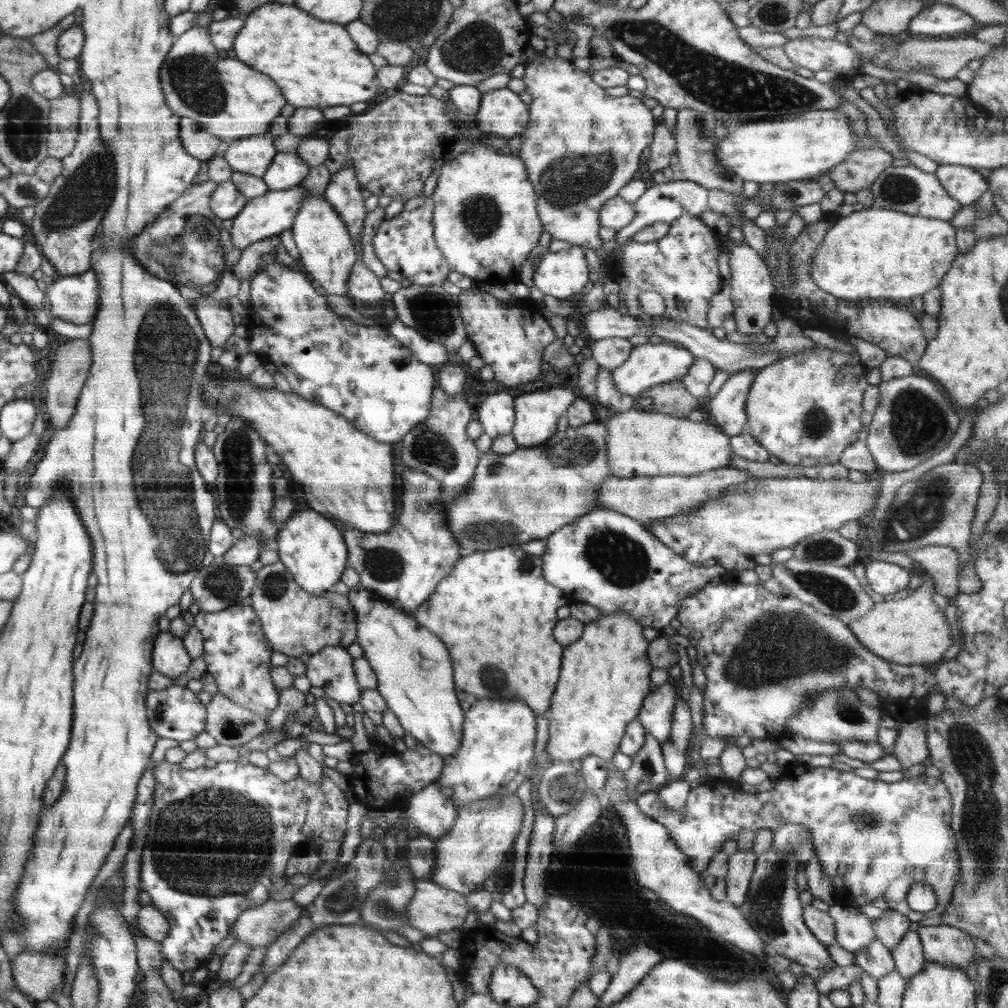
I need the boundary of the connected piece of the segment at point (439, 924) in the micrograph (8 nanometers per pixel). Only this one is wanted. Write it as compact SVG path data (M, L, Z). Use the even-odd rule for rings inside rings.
M417 879L414 897L409 901L408 925L426 937L438 932L459 930L469 908L462 894L441 888L427 879Z

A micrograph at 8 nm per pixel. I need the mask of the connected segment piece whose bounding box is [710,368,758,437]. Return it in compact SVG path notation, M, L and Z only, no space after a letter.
M750 368L729 375L719 392L711 399L710 421L729 437L738 436L748 421L745 412L746 398L756 374L758 369Z

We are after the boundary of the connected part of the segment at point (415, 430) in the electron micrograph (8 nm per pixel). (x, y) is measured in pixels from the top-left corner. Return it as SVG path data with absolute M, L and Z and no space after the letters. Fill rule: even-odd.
M434 381L431 392L432 400L427 418L414 425L404 436L404 442L400 446L400 458L406 467L421 470L436 478L441 483L442 496L452 499L460 493L466 493L480 460L475 440L466 435L467 424L475 418L475 411L468 404L466 396L447 395L438 382Z

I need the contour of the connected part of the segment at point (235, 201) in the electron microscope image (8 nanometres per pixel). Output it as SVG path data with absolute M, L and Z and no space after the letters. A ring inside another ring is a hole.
M227 180L216 185L210 195L209 208L216 218L230 220L244 208L247 198L238 190L232 180Z

